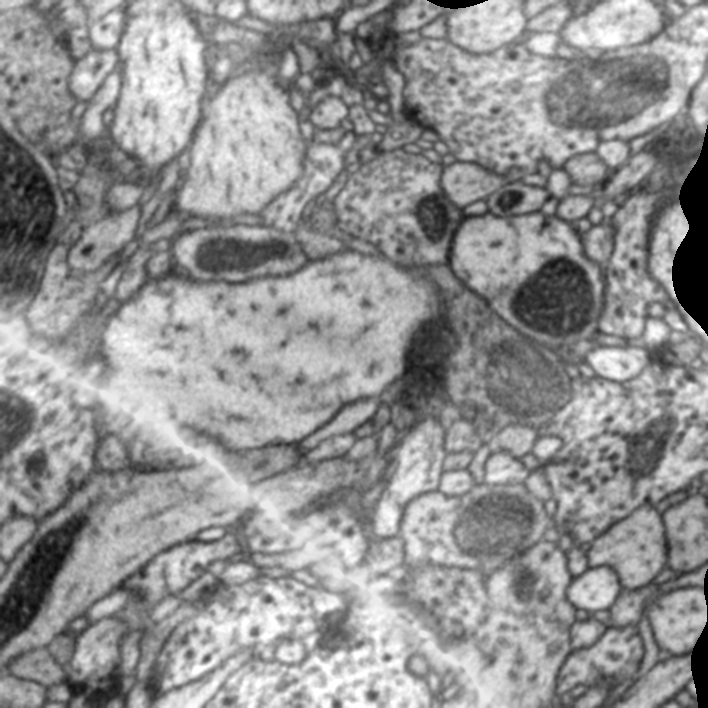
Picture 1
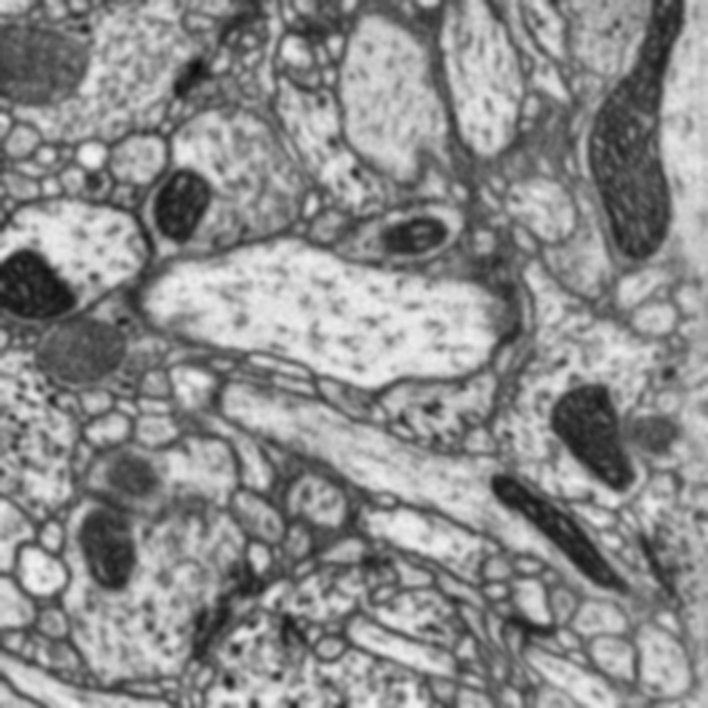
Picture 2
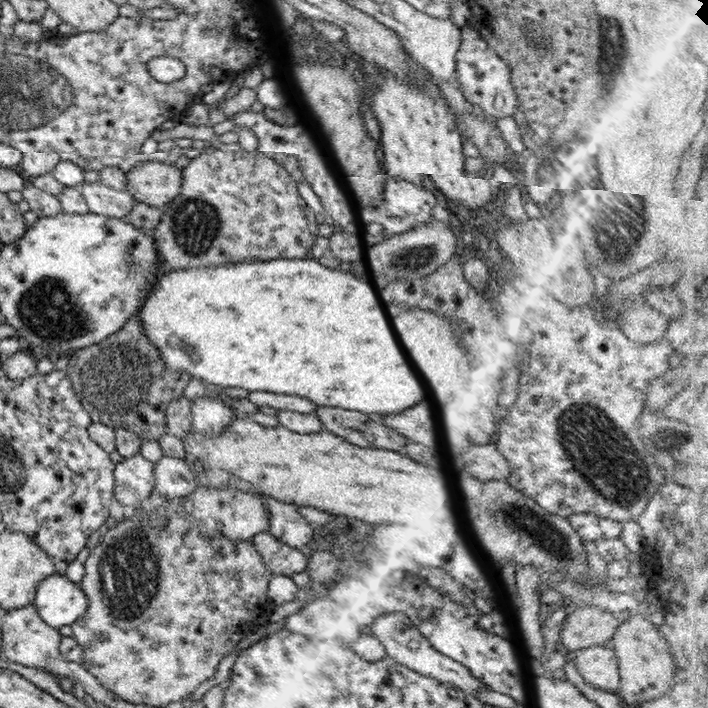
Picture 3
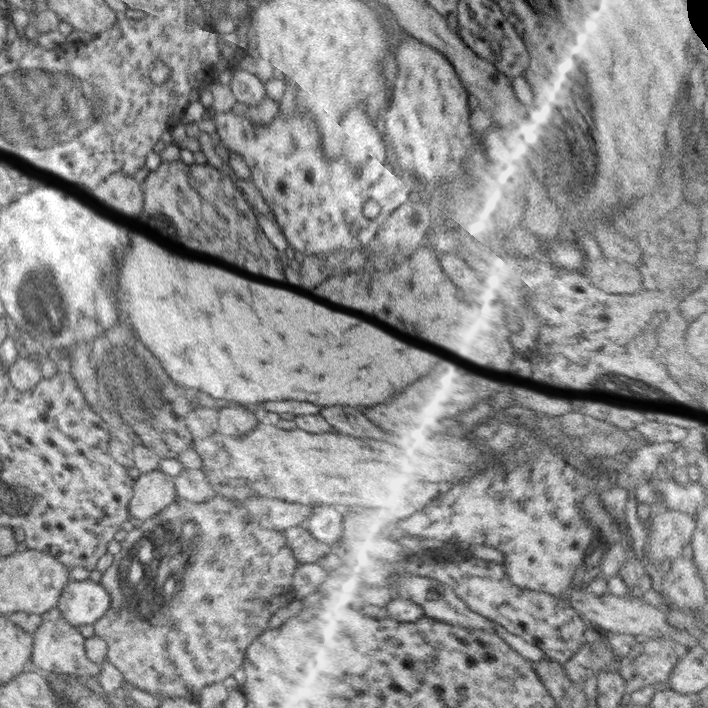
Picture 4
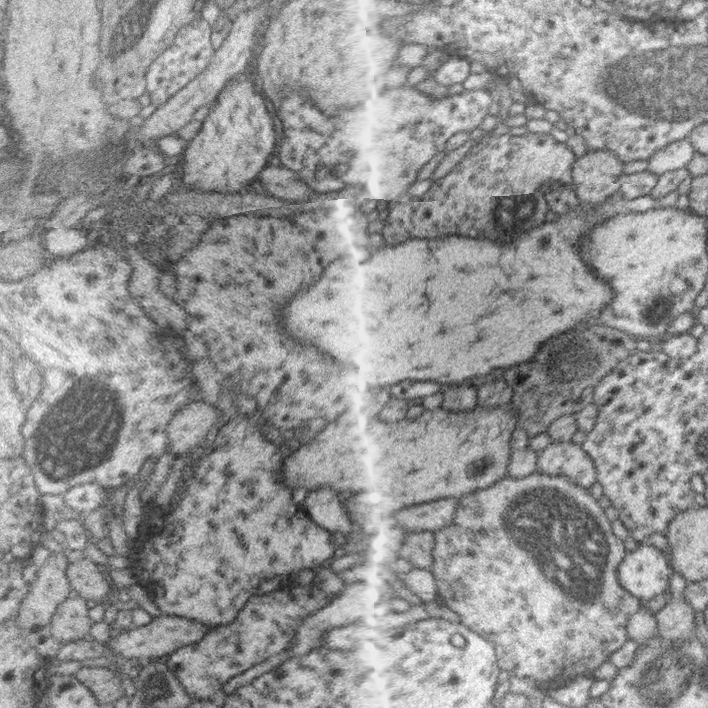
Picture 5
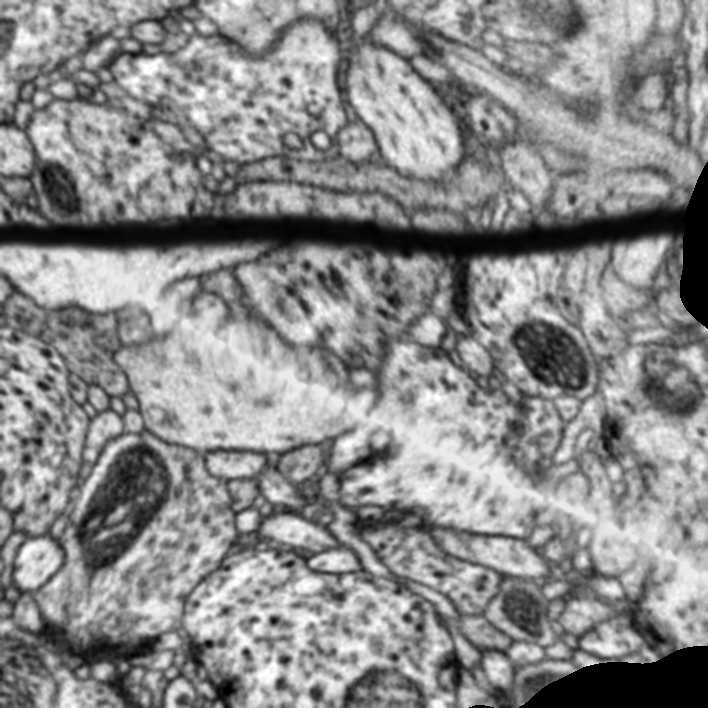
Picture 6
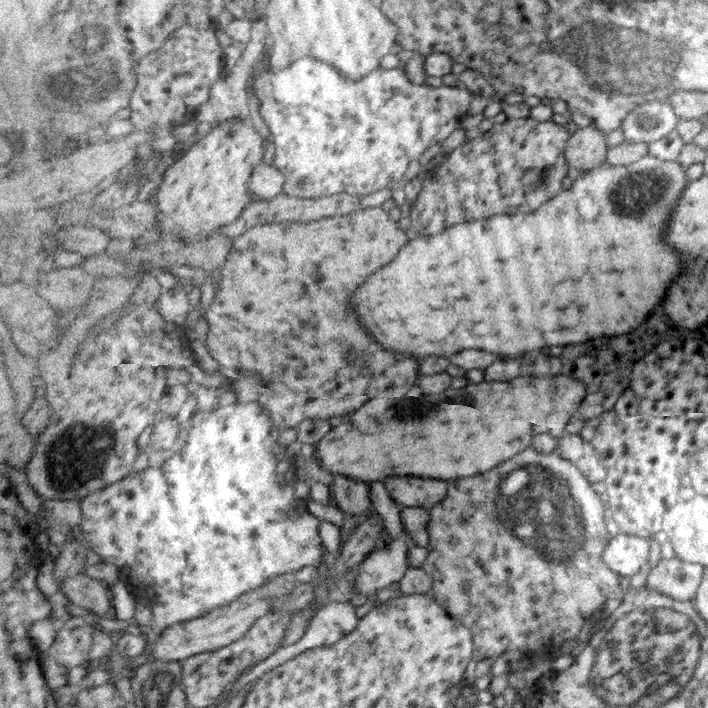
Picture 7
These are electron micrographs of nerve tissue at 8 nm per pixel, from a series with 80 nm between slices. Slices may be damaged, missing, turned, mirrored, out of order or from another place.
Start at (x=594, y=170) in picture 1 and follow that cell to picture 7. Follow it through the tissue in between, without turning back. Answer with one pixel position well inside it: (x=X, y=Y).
(x=698, y=105)

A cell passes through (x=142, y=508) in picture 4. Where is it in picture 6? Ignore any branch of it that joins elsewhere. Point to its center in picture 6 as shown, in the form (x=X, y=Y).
(x=106, y=426)

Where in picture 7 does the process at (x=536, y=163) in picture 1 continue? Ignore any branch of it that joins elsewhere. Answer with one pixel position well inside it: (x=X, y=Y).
(x=513, y=21)

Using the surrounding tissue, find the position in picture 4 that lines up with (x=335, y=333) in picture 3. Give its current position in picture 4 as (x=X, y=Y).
(x=324, y=340)

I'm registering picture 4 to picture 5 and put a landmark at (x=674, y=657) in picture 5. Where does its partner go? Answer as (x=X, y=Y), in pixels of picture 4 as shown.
(x=67, y=678)

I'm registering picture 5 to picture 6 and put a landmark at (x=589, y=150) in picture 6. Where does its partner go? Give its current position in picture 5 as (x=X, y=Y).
(x=41, y=177)

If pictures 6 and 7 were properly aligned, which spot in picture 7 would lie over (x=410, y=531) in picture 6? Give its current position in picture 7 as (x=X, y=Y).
(x=269, y=605)

